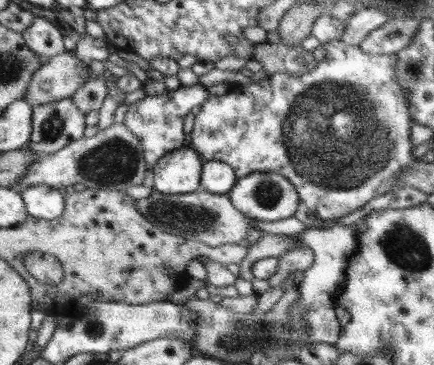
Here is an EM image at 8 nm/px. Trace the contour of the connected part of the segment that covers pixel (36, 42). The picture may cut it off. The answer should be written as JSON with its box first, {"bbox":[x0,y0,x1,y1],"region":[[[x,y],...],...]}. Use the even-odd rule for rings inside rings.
{"bbox":[23,17,65,63],"region":[[[35,17],[32,24],[23,33],[26,46],[38,54],[43,63],[65,52],[63,34],[44,17]]]}

